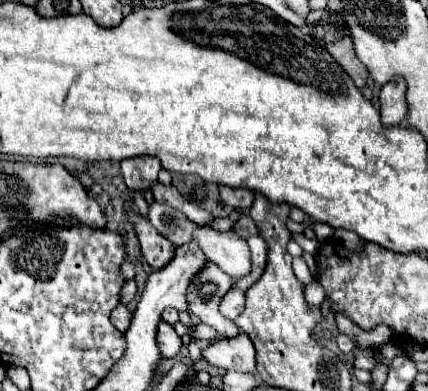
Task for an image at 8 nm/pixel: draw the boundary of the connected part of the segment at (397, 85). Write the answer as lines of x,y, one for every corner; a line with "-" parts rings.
396,77
380,91
380,113
384,125
400,125
406,119
406,81

